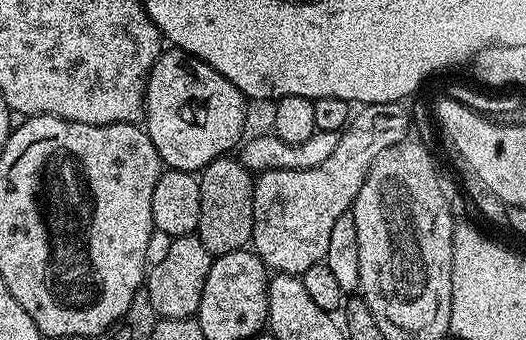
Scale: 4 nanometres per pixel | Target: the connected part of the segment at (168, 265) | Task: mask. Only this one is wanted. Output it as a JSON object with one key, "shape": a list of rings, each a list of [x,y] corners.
{"shape":[[[197,235],[176,236],[169,241],[166,253],[158,265],[149,269],[144,290],[152,298],[154,313],[163,320],[189,320],[200,306],[200,294],[204,294],[204,282],[212,263],[210,251],[198,240]]]}

